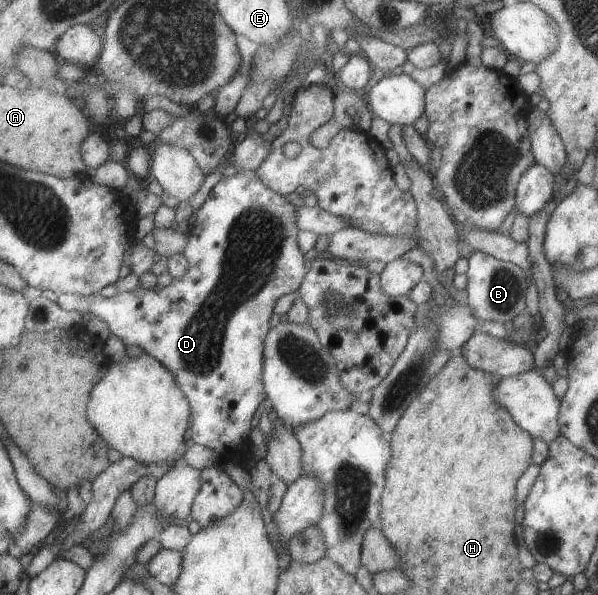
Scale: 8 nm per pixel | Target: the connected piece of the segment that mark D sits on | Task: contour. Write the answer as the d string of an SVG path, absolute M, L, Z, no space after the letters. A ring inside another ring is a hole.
M233 169L232 171L226 172L223 179L215 186L210 193L210 196L201 206L201 209L199 209L197 220L190 229L189 246L184 252L190 262L189 272L183 278L177 279L171 287L165 287L161 293L157 290L153 291L141 287L133 293L121 292L109 299L100 295L83 296L80 294L61 294L58 296L57 302L65 310L81 311L87 315L92 315L93 317L98 316L105 319L107 323L110 324L113 334L117 336L117 338L120 338L125 345L141 346L146 353L159 359L176 374L177 382L180 383L180 387L184 390L189 402L192 403L192 442L211 447L211 449L217 451L217 454L220 455L218 465L203 471L203 490L199 497L197 497L194 506L194 520L199 522L203 527L213 526L215 522L233 514L239 509L239 506L245 502L245 493L243 493L243 489L223 471L223 467L229 460L227 459L228 454L225 454L225 451L247 451L247 449L249 449L249 452L251 452L249 439L251 439L251 431L253 431L253 419L257 417L257 411L259 411L259 407L263 405L263 402L270 398L264 383L264 370L266 341L272 332L271 327L273 327L273 325L271 325L271 319L275 317L278 301L288 294L300 291L301 287L304 285L305 279L308 277L309 269L307 269L307 255L305 255L305 251L303 251L300 245L301 231L298 207L295 207L285 195L273 190L269 185L263 182L258 177L257 171L249 172L247 170Z

